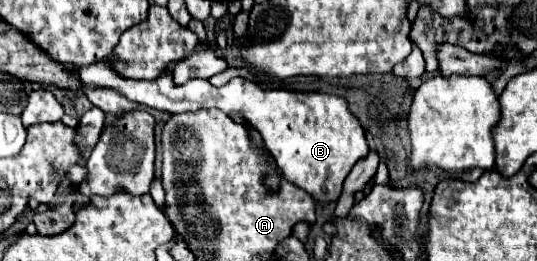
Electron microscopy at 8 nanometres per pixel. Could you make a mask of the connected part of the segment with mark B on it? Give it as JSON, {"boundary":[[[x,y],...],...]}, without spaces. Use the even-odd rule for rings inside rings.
{"boundary":[[[99,61],[91,67],[75,67],[67,65],[67,69],[75,71],[77,77],[85,85],[101,85],[117,91],[117,85],[131,85],[129,97],[139,105],[165,111],[165,113],[183,113],[183,111],[199,111],[217,107],[225,113],[243,113],[247,123],[257,129],[265,141],[265,147],[271,151],[275,163],[283,171],[283,177],[307,191],[317,203],[329,205],[335,203],[345,177],[353,169],[353,165],[367,157],[369,145],[365,139],[365,131],[357,117],[349,111],[347,101],[335,95],[319,95],[319,93],[293,93],[287,89],[267,89],[263,91],[259,85],[235,77],[223,87],[213,87],[205,79],[191,79],[189,83],[175,87],[171,81],[171,73],[161,73],[155,81],[131,81],[115,73],[107,61]]]}

